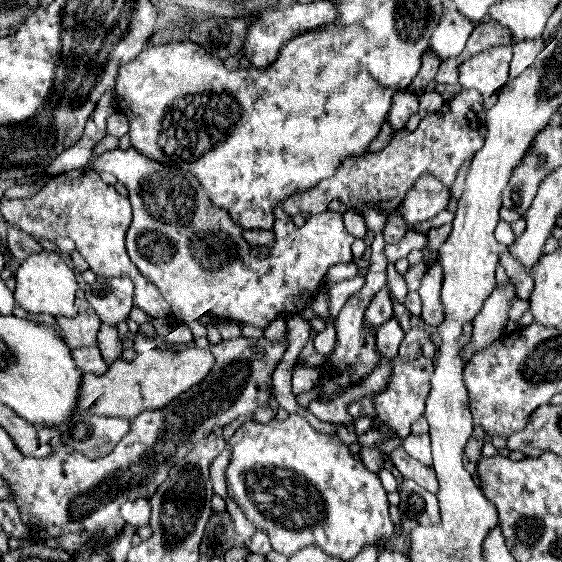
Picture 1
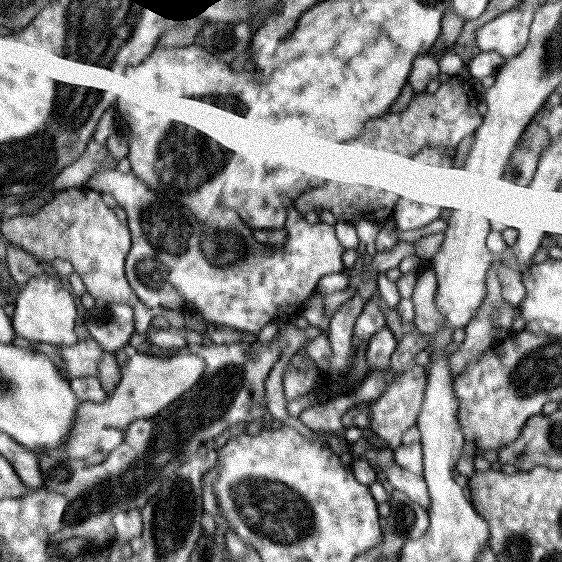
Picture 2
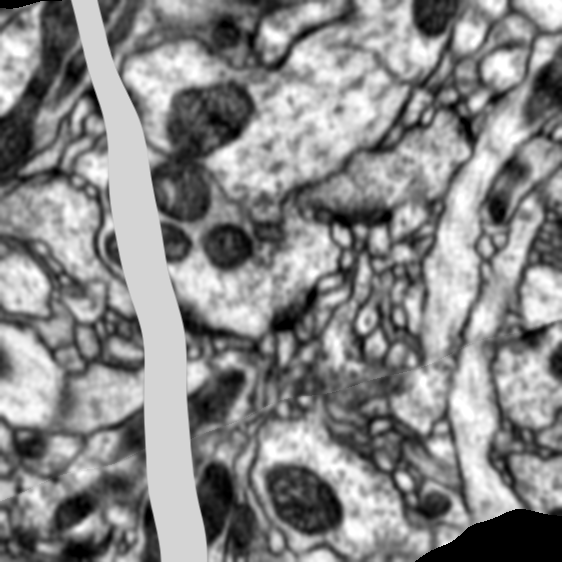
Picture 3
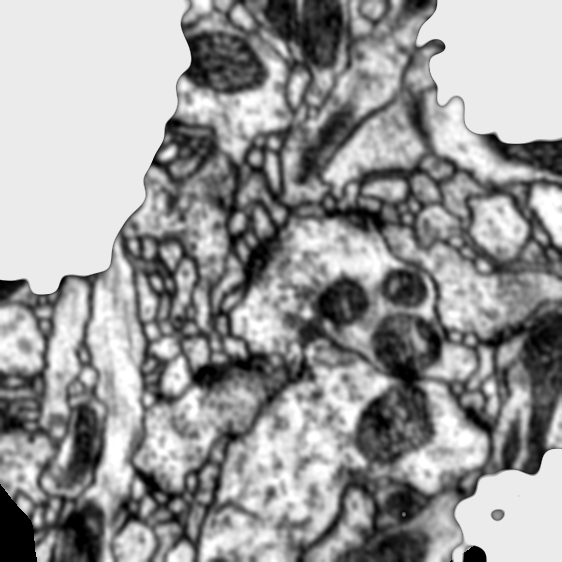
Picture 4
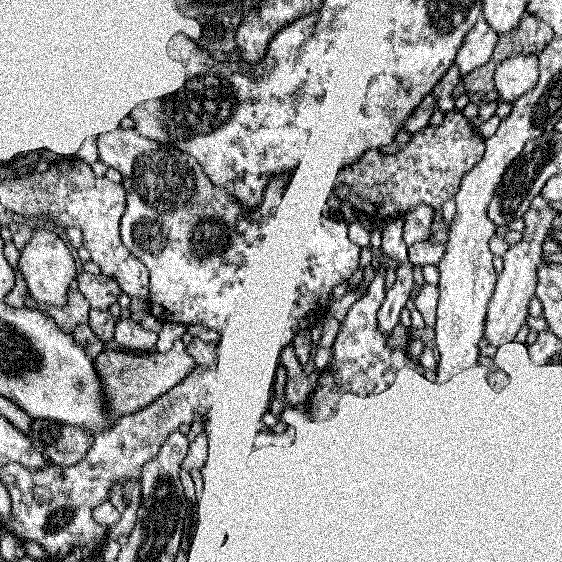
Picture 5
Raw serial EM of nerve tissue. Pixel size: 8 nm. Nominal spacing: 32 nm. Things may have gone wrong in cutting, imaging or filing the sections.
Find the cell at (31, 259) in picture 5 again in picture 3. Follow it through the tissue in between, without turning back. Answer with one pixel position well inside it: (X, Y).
(23, 286)

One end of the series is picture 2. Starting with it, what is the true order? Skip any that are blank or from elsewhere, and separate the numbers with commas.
2, 1, 3, 4, 5

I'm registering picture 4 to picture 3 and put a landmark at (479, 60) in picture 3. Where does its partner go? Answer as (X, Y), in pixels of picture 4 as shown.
(161, 548)

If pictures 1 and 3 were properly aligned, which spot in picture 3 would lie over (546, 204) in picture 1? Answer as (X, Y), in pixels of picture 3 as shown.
(527, 217)

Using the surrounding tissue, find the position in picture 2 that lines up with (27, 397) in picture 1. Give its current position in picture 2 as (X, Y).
(25, 425)

